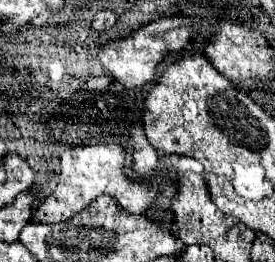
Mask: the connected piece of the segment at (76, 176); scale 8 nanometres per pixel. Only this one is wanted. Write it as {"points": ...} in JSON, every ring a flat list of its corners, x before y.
{"points":[[95,144,64,148,57,188,41,202,35,220,43,224,57,224,73,218,85,210,99,194,113,196,119,206,131,214,145,214,147,208,163,194,157,178,131,178,125,168,125,150,119,144]]}

